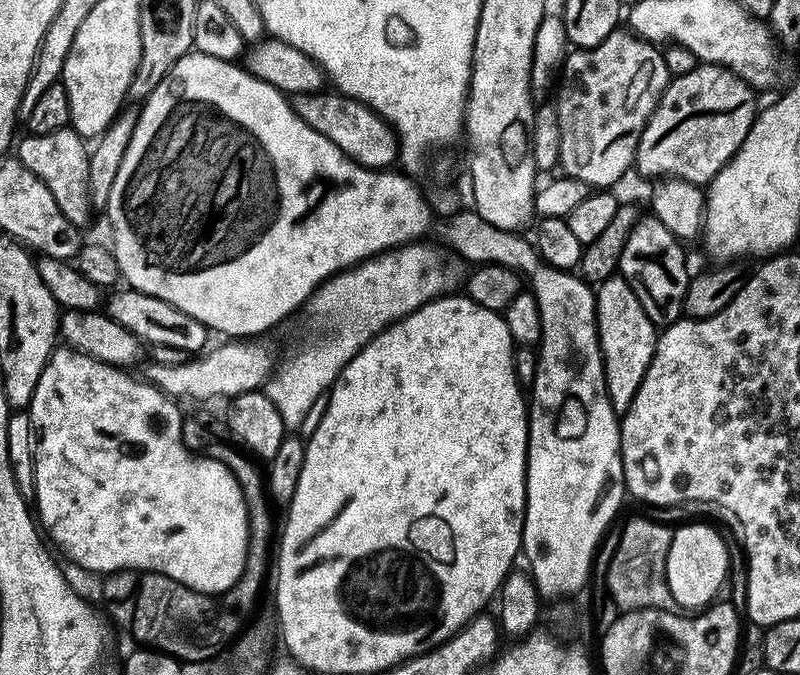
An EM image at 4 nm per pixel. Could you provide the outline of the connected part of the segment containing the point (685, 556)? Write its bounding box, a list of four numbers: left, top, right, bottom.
[666,524,728,610]

